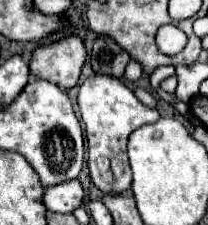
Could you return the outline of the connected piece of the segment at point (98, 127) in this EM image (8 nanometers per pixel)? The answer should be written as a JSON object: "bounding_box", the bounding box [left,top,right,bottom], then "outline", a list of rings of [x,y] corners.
{"bounding_box":[77,75,159,193],"outline":[[[91,75],[87,77],[77,95],[81,119],[85,125],[85,137],[88,145],[88,168],[91,181],[103,193],[123,193],[131,187],[131,169],[127,161],[127,137],[141,125],[155,123],[159,119],[157,109],[145,107],[135,93],[125,87],[119,79],[109,75]]]}

